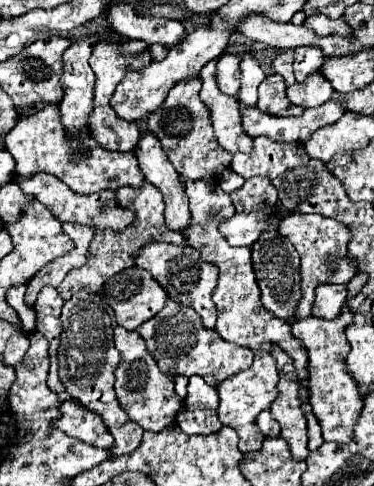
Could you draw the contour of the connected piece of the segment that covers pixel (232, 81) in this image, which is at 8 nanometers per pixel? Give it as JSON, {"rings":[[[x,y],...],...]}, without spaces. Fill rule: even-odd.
{"rings":[[[224,54],[216,64],[216,84],[228,96],[238,96],[240,92],[240,58],[234,54]]]}

